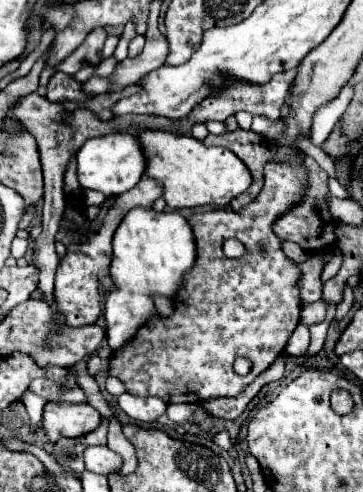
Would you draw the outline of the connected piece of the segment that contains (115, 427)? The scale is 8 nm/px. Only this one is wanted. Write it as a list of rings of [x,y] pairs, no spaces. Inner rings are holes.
[[[107,417],[107,423],[109,423],[109,433],[107,433],[107,447],[117,451],[121,457],[123,457],[123,467],[119,473],[123,475],[129,475],[135,471],[137,467],[137,459],[135,459],[135,449],[133,445],[125,439],[125,435],[121,433],[121,423],[115,419],[115,417]]]

